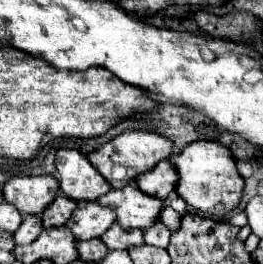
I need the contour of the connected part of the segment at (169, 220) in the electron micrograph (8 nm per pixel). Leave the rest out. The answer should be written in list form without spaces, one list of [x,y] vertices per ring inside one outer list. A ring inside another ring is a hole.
[[[169,199],[164,200],[164,207],[160,212],[161,221],[169,228],[170,231],[176,232],[180,227],[181,215],[171,207]]]

